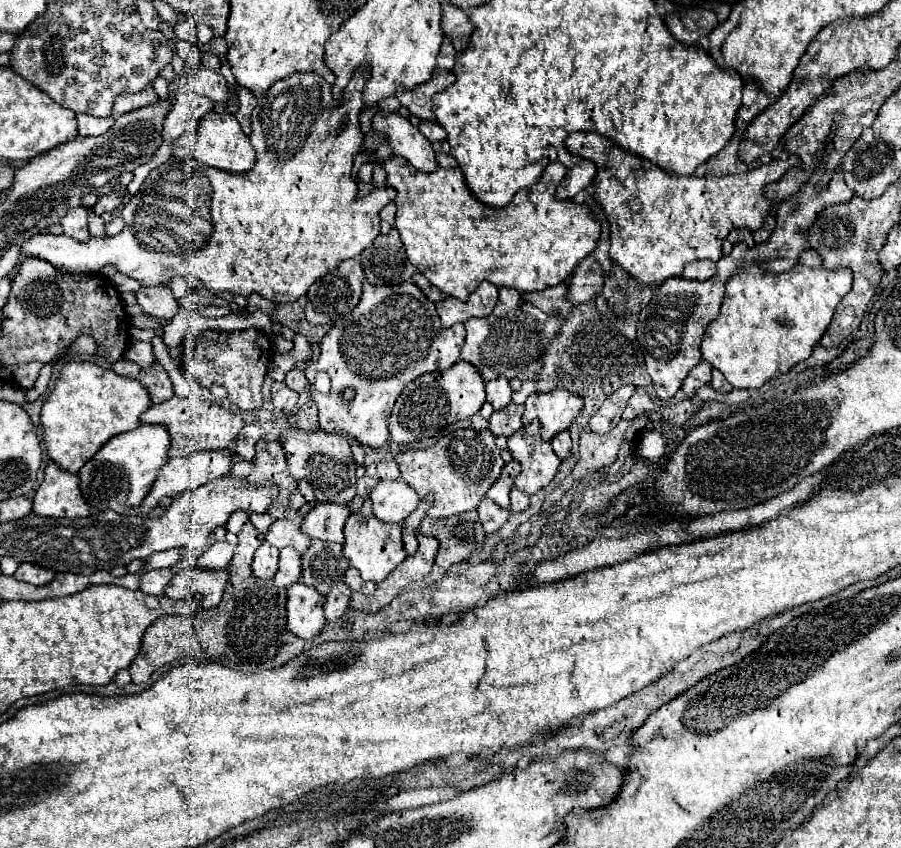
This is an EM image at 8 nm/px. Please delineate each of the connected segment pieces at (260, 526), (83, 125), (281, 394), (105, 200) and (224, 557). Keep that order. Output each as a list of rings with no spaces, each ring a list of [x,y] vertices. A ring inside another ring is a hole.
[[[251,514],[249,520],[251,520],[251,524],[253,524],[261,534],[265,534],[265,530],[269,528],[269,524],[273,522],[269,514]]]
[[[77,114],[77,120],[79,120],[79,136],[99,136],[113,126],[115,116],[99,118],[91,114]]]
[[[273,382],[271,384],[271,402],[277,410],[291,412],[297,404],[297,398],[299,398],[299,394],[293,392],[291,388],[283,386],[283,382]]]
[[[115,184],[113,192],[109,192],[109,194],[101,196],[101,198],[97,200],[97,204],[93,206],[95,214],[105,214],[105,212],[115,210],[115,208],[117,208],[117,206],[123,202],[125,194],[127,194],[127,192],[125,192],[125,188],[123,188],[123,186],[119,186],[119,184]]]
[[[215,542],[197,560],[197,568],[201,568],[201,570],[225,570],[233,558],[233,550],[235,548],[229,542]]]

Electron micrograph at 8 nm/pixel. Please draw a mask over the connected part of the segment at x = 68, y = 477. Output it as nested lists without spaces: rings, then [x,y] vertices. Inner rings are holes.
[[[49,462],[45,468],[45,480],[33,498],[33,512],[49,518],[89,516],[89,506],[81,496],[77,474],[67,474]]]

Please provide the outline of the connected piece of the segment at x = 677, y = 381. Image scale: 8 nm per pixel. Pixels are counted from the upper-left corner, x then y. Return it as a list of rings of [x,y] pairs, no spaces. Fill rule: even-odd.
[[[727,256],[719,260],[721,272],[705,282],[691,282],[683,278],[667,278],[659,288],[655,288],[651,300],[637,318],[637,342],[645,356],[647,372],[653,380],[655,392],[661,400],[671,400],[677,390],[681,388],[683,380],[687,378],[689,370],[693,368],[693,362],[699,364],[701,360],[701,338],[705,334],[705,328],[711,320],[717,318],[721,300],[725,296],[725,282],[729,278],[727,260],[733,260],[733,272],[737,268],[737,256]]]

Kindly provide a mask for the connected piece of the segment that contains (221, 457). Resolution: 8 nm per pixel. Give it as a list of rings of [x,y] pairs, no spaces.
[[[207,450],[207,452],[197,452],[197,454],[191,454],[191,456],[187,456],[187,458],[169,458],[163,466],[161,466],[161,470],[157,472],[157,480],[153,482],[153,488],[149,490],[149,494],[143,498],[143,502],[139,504],[139,508],[135,508],[135,510],[129,510],[127,514],[129,516],[133,516],[133,514],[137,514],[137,516],[145,516],[151,508],[155,508],[157,504],[159,504],[159,500],[161,498],[165,498],[165,496],[173,496],[173,494],[181,494],[181,492],[187,492],[187,490],[195,490],[197,486],[203,486],[205,482],[209,482],[209,480],[213,480],[213,478],[221,478],[221,476],[225,476],[227,472],[229,472],[229,468],[231,468],[231,452],[229,450]]]

